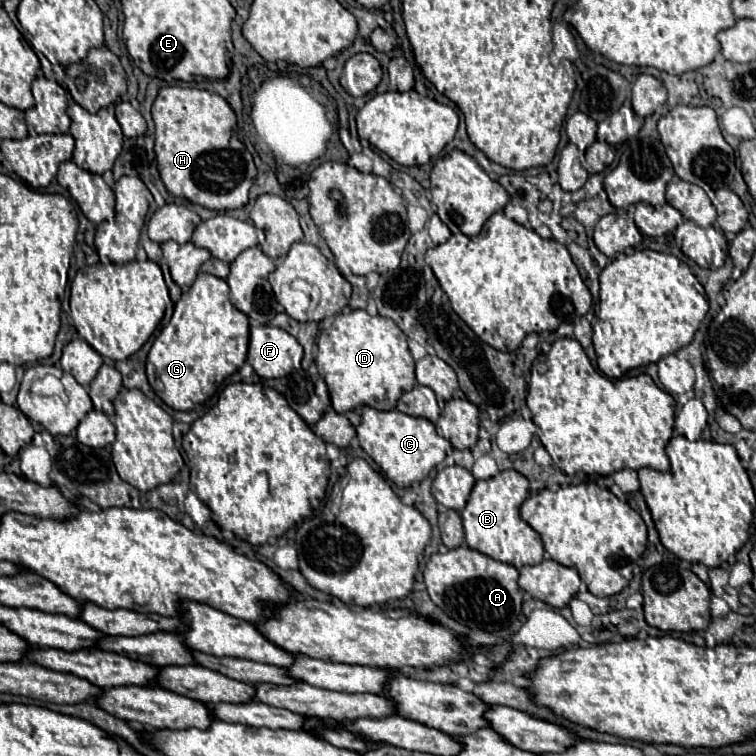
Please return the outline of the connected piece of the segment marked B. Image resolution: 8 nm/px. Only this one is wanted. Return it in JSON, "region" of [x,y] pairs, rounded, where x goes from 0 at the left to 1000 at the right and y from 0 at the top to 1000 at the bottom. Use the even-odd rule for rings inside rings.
{"region":[[[679,620],[665,623],[652,634],[631,636],[623,649],[623,660],[618,663],[618,671],[610,679],[615,718],[628,729],[655,742],[673,745],[684,753],[689,753],[692,747],[713,747],[721,731],[718,716],[687,681],[687,671],[694,663],[697,649],[700,649],[697,634]]]}

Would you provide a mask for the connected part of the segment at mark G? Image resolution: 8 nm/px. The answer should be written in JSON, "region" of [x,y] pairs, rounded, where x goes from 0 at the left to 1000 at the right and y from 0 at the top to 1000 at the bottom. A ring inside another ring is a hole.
{"region":[[[263,361],[253,382],[245,385],[239,396],[231,401],[226,425],[221,427],[221,433],[213,435],[213,440],[205,446],[200,456],[192,480],[197,509],[208,520],[208,525],[226,541],[253,544],[258,536],[271,533],[287,517],[295,501],[311,493],[324,480],[327,454],[329,454],[329,422],[324,414],[319,414],[306,403],[303,377],[290,366]]]}

